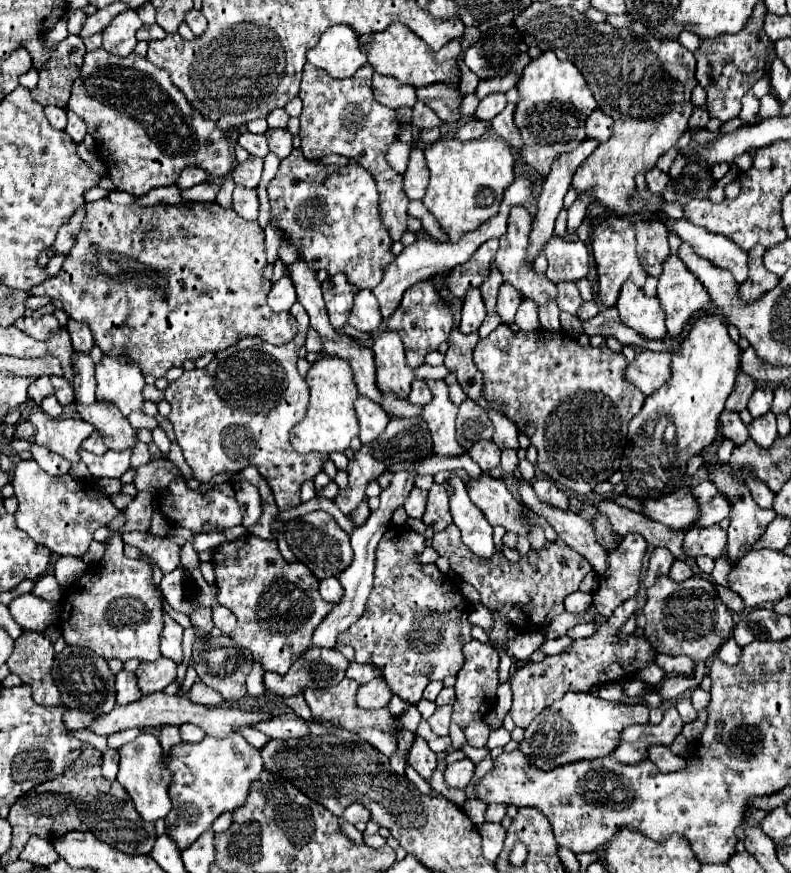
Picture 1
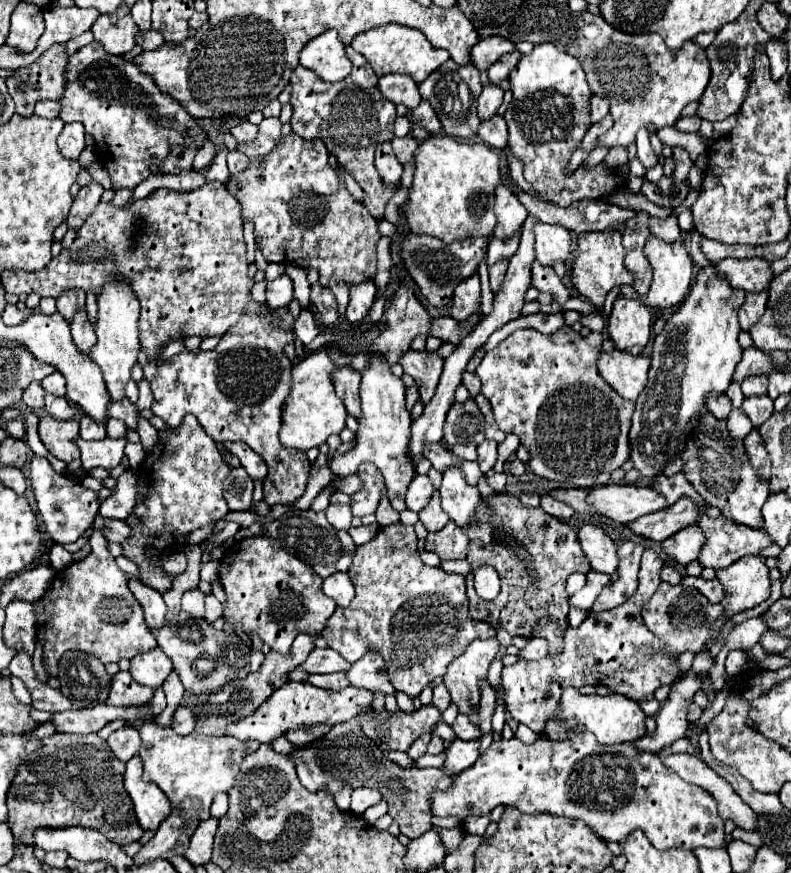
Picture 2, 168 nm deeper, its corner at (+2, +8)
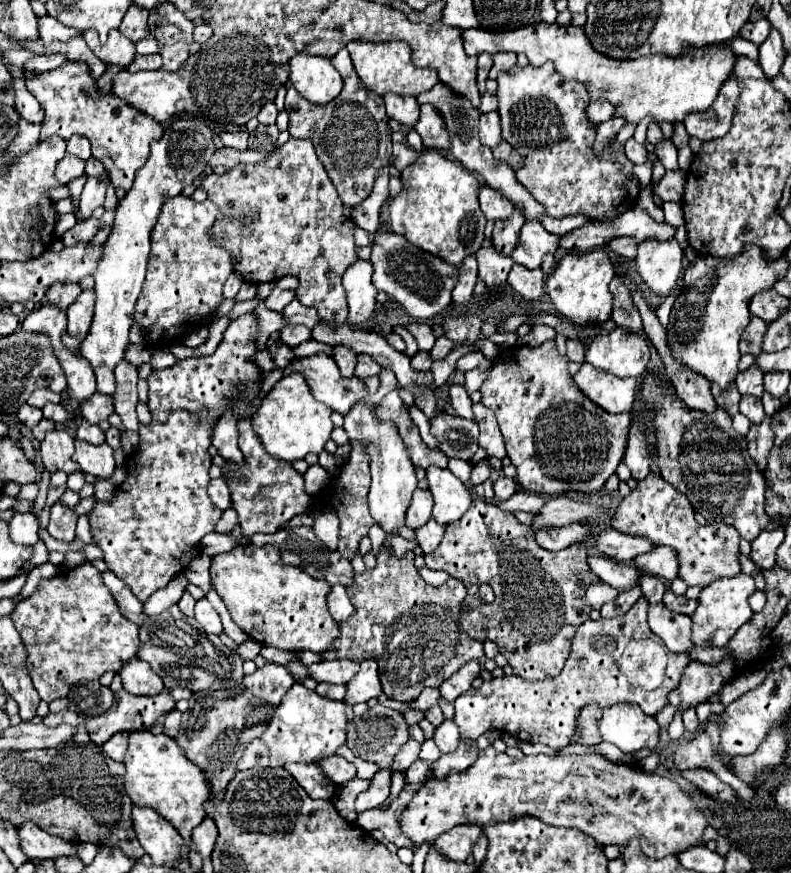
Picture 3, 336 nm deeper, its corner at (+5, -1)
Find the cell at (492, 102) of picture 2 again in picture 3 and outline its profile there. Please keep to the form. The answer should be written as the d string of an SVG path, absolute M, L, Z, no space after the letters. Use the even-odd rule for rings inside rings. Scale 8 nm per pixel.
M496 111L482 113L478 129L480 129L480 139L484 145L494 147L502 141L502 137L500 137L500 115Z

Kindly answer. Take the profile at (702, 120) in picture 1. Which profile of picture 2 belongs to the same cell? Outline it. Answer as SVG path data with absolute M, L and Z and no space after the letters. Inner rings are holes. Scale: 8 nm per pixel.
M689 116L689 118L679 118L675 122L675 128L681 130L681 132L697 132L701 126L701 118L697 116Z

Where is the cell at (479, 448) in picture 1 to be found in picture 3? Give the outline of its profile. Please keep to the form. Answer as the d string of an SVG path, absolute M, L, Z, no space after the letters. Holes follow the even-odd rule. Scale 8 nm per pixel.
M482 459L472 467L472 477L470 479L472 479L474 485L478 485L478 483L484 483L488 477L490 477L490 465L488 465L488 459Z

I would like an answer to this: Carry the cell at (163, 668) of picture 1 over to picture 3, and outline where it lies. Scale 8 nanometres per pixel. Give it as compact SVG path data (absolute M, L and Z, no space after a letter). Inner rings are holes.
M138 657L130 659L122 667L120 677L122 677L124 689L132 695L158 695L164 691L164 683L160 675L154 673L152 667Z

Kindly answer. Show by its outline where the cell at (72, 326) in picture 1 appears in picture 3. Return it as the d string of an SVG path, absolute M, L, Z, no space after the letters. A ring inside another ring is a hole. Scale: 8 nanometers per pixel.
M54 283L54 287L48 289L46 297L52 305L58 305L60 311L66 311L70 307L70 303L74 303L74 299L82 293L80 285L76 283Z

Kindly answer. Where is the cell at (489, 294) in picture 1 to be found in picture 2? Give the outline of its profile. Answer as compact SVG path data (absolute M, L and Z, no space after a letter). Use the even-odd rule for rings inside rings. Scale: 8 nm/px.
M521 230L517 234L513 234L511 238L505 238L505 240L499 240L499 238L491 238L489 242L489 248L487 248L487 264L493 264L501 258L507 258L507 256L513 256L517 246L519 246L519 238L521 238Z

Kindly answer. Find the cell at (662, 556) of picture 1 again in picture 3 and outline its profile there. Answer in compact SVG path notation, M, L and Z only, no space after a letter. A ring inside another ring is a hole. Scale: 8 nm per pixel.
M640 597L634 607L620 617L586 621L578 627L572 639L572 651L566 659L566 665L560 675L530 683L518 679L518 675L484 681L480 689L470 689L462 693L456 703L454 723L460 727L462 739L478 739L484 731L502 729L512 737L528 743L544 743L554 751L564 749L570 743L570 737L576 729L576 713L588 703L598 703L600 707L610 707L614 703L636 703L646 715L658 713L666 705L666 695L678 687L680 675L692 661L688 652L670 653L670 665L666 677L656 689L646 689L632 685L626 675L620 673L618 661L630 641L640 641L654 637L646 623L648 601Z

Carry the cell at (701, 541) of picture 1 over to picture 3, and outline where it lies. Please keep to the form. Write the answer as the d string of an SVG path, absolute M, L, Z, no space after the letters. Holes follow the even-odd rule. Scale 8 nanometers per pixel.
M654 547L652 551L638 555L634 559L634 565L640 571L656 575L664 581L674 581L678 577L678 557L672 547Z

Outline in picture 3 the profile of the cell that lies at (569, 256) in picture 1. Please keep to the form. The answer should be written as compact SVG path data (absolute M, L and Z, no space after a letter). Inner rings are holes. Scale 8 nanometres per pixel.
M538 221L524 223L520 231L520 243L512 251L512 259L528 269L538 269L546 255L554 255L560 249L560 237L548 233Z

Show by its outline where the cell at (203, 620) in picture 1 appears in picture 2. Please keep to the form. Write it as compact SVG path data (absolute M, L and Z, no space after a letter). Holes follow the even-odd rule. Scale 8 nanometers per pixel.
M195 588L195 590L187 590L183 594L183 600L181 600L181 610L185 610L187 614L195 616L195 618L201 618L205 608L203 608L203 600L205 600L205 594Z

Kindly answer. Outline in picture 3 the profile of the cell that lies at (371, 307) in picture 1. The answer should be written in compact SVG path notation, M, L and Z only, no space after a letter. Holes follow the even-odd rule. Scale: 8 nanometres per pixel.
M356 261L350 265L342 277L342 285L348 295L348 323L350 325L360 325L366 323L374 309L376 309L376 287L372 283L372 273L374 267L370 261Z

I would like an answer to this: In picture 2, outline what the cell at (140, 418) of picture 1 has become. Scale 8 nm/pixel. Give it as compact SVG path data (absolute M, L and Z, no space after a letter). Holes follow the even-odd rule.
M123 398L123 400L119 400L119 402L111 400L111 402L107 404L107 416L109 416L109 418L119 418L119 420L123 420L129 428L135 428L139 410L137 410L137 406L133 406L127 398Z

